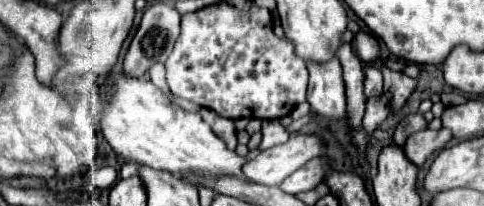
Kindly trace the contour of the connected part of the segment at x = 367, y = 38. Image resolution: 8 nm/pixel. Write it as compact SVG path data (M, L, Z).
M357 32L353 42L353 52L363 60L363 62L373 62L379 56L379 42L373 34L369 32Z

